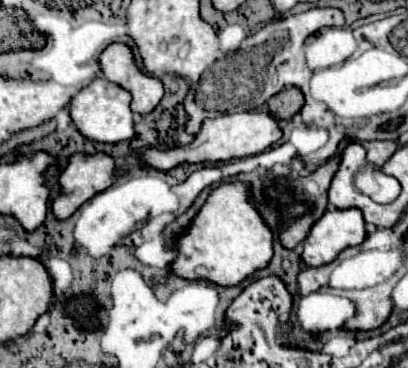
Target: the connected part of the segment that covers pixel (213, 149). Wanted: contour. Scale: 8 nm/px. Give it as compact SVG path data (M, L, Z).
M266 108L262 112L240 112L240 114L222 114L218 118L202 122L198 134L194 140L186 146L174 146L174 148L148 148L140 154L142 164L148 164L154 170L166 172L176 168L178 164L202 164L202 162L226 162L232 158L246 158L264 152L270 148L276 140L280 140L282 130L276 124L276 118L272 118Z

